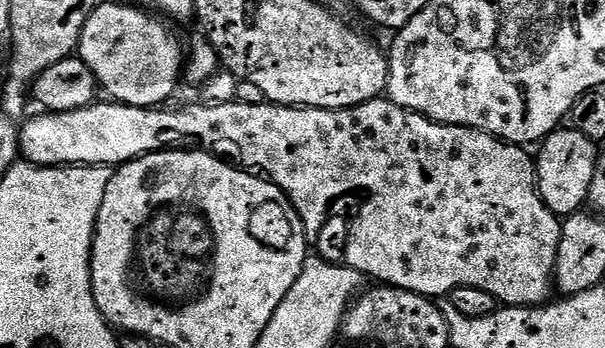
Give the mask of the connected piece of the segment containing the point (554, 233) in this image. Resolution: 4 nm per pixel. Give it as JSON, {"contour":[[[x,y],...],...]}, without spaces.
{"contour":[[[387,99],[367,101],[356,105],[352,109],[302,109],[295,105],[251,105],[241,101],[231,101],[225,105],[213,103],[213,105],[188,105],[185,109],[168,109],[169,107],[134,107],[133,105],[121,105],[119,103],[107,103],[100,105],[93,103],[82,107],[78,111],[66,111],[65,113],[41,112],[41,117],[29,116],[25,120],[23,129],[20,130],[20,151],[23,160],[31,161],[33,165],[106,165],[119,167],[128,161],[139,157],[145,157],[148,153],[159,153],[173,147],[207,147],[216,151],[219,145],[233,145],[240,152],[241,166],[252,171],[262,171],[263,176],[274,182],[281,191],[292,201],[292,206],[298,211],[298,215],[304,224],[304,232],[309,238],[316,236],[324,229],[328,221],[328,212],[339,201],[349,201],[360,206],[352,217],[352,226],[348,229],[348,246],[344,249],[343,260],[347,268],[356,269],[365,278],[373,277],[373,282],[383,283],[393,289],[405,289],[421,293],[424,297],[433,299],[443,298],[451,294],[458,287],[478,287],[478,291],[490,291],[497,302],[504,307],[539,307],[549,300],[554,293],[554,274],[556,272],[556,256],[560,250],[561,218],[550,212],[546,203],[540,198],[538,182],[536,180],[536,163],[527,148],[519,145],[509,145],[499,137],[491,137],[489,133],[481,129],[467,129],[465,125],[443,125],[432,121],[429,117],[423,117],[421,113],[415,113],[409,109],[398,107]]]}

